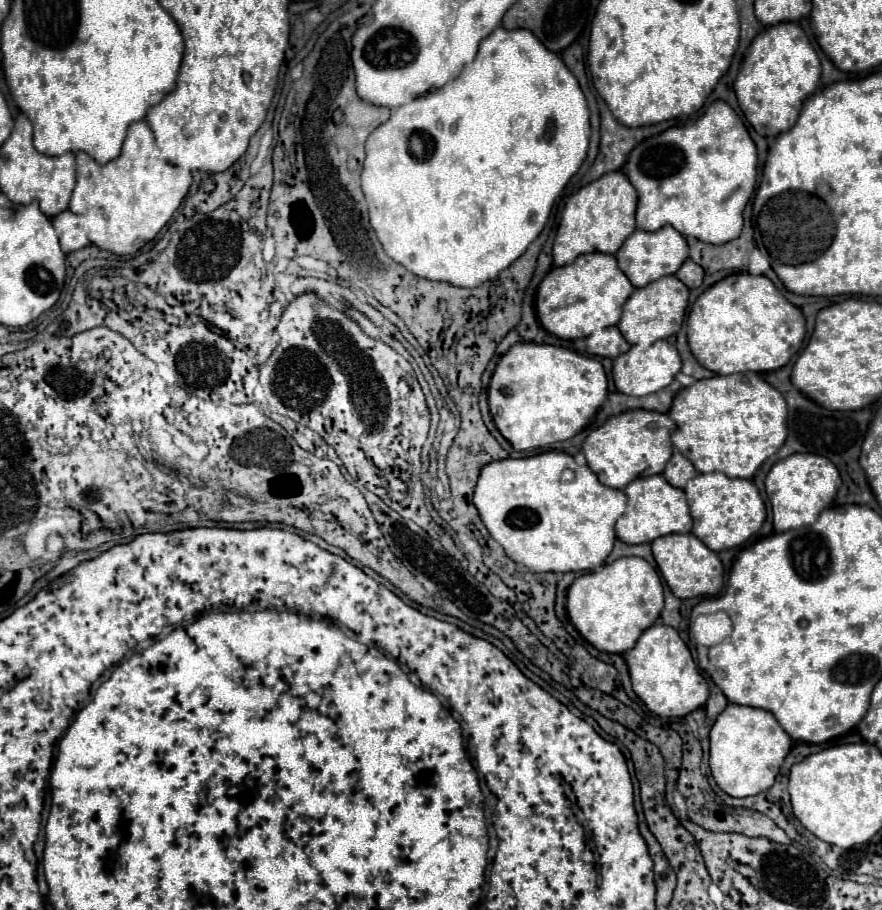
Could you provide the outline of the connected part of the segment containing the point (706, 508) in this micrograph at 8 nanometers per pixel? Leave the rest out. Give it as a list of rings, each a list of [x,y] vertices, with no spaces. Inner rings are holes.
[[[720,472],[698,474],[686,484],[684,492],[688,496],[690,516],[694,520],[692,534],[698,536],[698,540],[702,540],[714,552],[746,542],[760,530],[766,518],[766,506],[758,494],[758,488],[750,480],[734,480]]]

